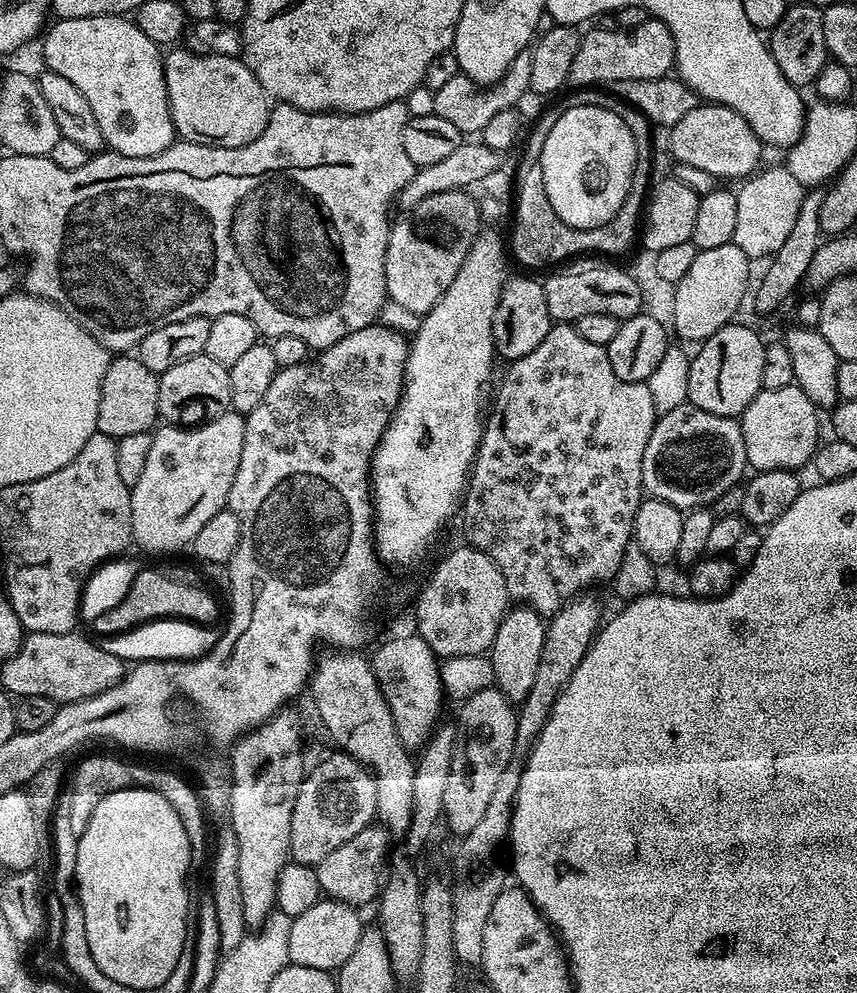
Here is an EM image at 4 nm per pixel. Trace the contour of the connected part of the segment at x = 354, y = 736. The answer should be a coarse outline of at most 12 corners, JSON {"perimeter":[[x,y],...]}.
{"perimeter":[[369,657],[315,661],[312,704],[371,768],[389,833],[412,821],[414,770]]}

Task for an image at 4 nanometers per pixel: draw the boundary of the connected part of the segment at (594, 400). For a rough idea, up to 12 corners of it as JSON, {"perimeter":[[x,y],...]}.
{"perimeter":[[553,323],[511,361],[467,543],[548,618],[611,581],[658,413]]}

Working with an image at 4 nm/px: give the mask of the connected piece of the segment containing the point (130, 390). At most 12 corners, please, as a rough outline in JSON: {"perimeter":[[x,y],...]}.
{"perimeter":[[132,354],[109,359],[96,431],[152,432],[157,373]]}

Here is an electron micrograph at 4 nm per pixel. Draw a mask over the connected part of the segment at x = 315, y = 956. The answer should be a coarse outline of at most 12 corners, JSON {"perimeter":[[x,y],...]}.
{"perimeter":[[321,898],[292,917],[289,961],[339,970],[362,931],[355,907]]}

